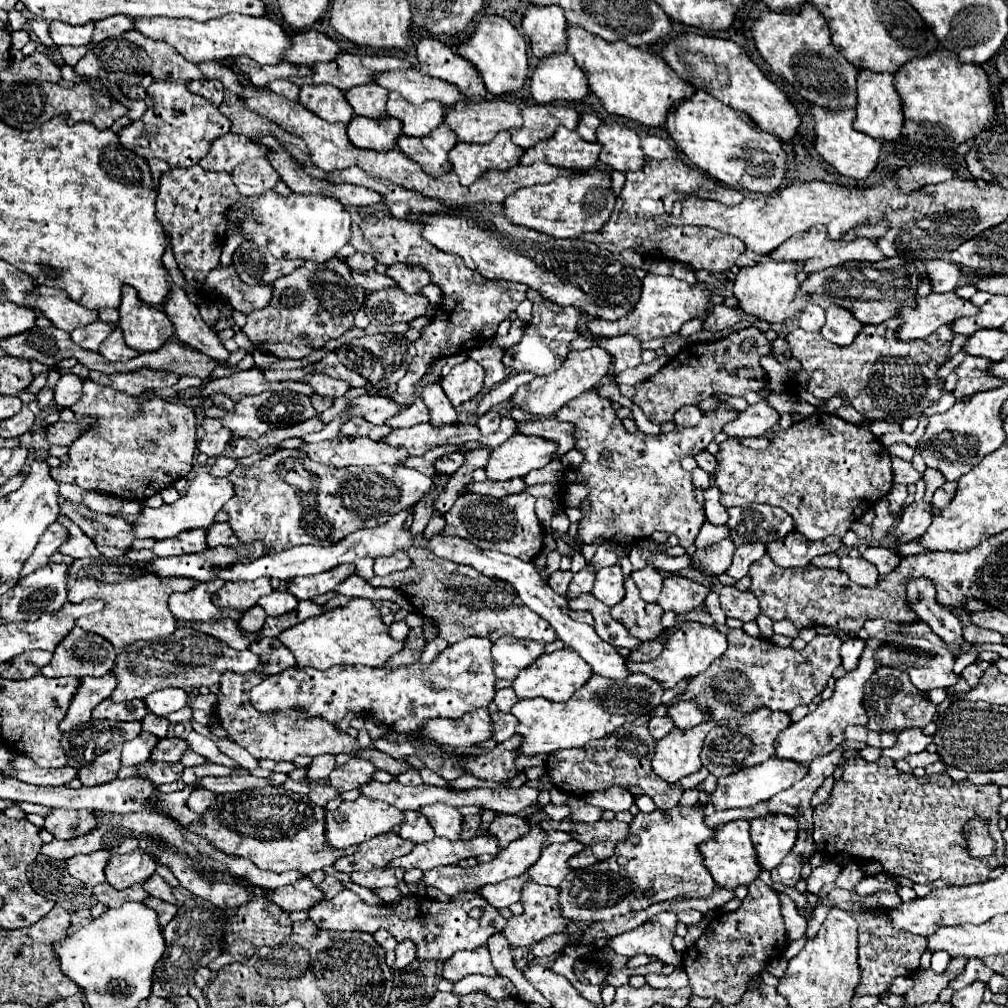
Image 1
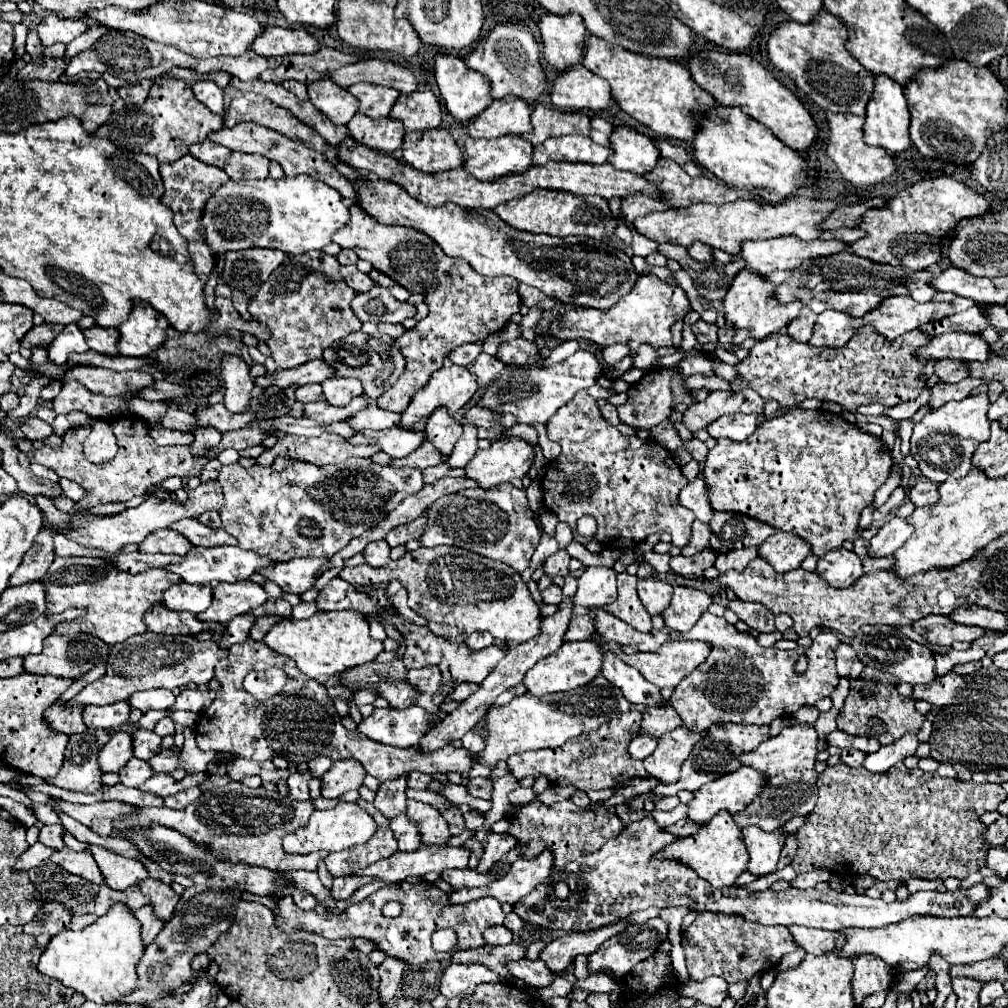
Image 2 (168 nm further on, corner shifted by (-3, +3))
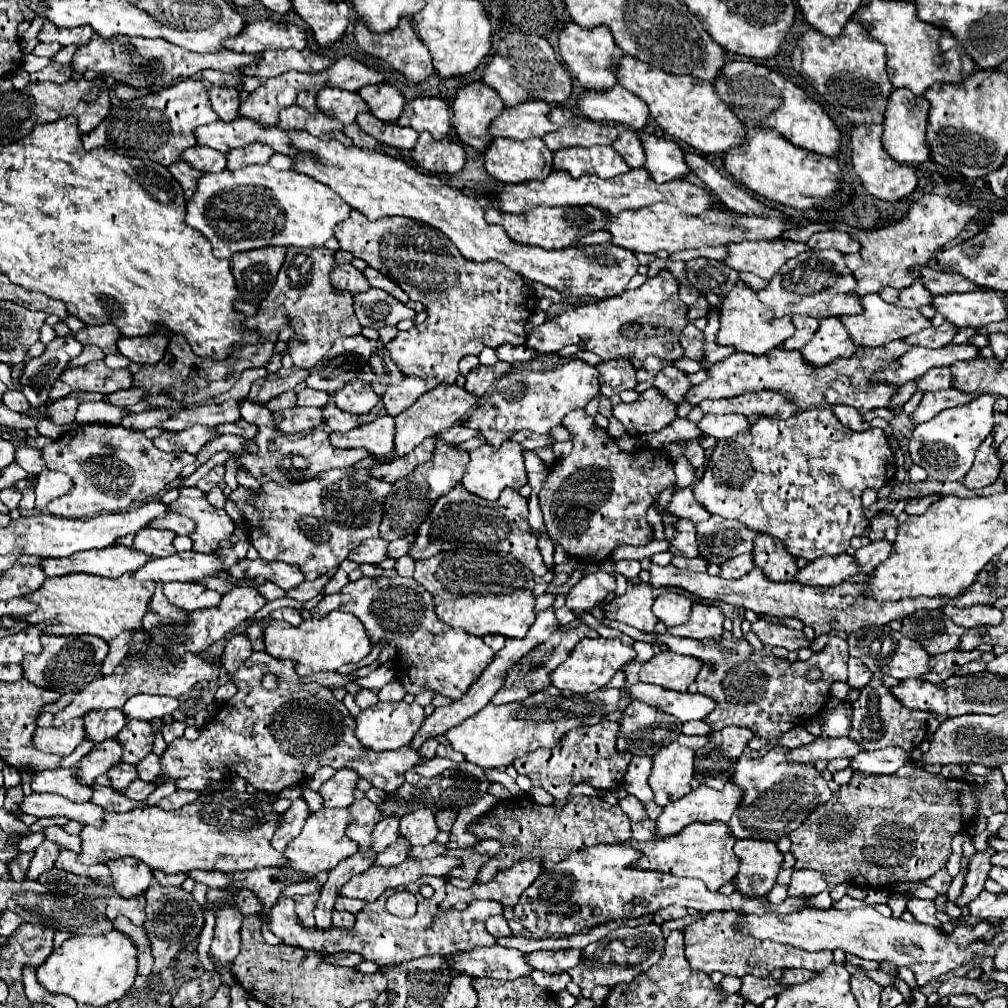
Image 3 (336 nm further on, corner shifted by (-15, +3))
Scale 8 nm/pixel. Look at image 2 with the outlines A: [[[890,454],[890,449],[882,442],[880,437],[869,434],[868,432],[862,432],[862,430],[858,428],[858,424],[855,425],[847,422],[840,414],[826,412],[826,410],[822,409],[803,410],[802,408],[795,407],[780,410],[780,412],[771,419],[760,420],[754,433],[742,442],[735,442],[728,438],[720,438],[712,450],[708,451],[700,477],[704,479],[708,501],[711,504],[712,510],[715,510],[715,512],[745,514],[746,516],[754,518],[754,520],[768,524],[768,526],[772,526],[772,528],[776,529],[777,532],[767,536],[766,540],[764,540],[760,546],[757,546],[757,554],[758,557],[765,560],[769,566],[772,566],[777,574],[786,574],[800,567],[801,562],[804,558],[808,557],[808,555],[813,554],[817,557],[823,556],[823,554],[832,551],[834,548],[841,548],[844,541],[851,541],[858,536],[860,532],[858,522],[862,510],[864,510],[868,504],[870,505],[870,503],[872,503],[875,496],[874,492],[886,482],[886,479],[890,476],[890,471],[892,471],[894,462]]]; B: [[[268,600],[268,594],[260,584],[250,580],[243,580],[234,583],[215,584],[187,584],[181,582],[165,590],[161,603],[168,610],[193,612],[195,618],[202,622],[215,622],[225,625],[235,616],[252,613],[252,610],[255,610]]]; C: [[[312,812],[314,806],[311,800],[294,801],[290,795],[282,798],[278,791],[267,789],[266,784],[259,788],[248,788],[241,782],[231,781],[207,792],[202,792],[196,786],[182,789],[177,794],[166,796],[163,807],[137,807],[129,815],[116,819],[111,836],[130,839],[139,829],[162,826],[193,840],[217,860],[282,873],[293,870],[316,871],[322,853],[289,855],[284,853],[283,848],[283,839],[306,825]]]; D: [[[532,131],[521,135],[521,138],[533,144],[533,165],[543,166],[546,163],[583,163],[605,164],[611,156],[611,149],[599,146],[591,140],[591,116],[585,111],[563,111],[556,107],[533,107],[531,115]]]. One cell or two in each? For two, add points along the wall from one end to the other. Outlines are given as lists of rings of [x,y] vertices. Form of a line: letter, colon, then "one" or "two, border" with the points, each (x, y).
A: two, border (777, 531), (780, 529), (797, 535), (809, 545), (811, 553)
B: two, border (212, 584), (212, 599), (209, 606), (195, 614)
C: two, border (203, 792), (182, 809), (163, 807)
D: two, border (590, 137), (578, 133), (553, 136), (548, 137), (534, 147)

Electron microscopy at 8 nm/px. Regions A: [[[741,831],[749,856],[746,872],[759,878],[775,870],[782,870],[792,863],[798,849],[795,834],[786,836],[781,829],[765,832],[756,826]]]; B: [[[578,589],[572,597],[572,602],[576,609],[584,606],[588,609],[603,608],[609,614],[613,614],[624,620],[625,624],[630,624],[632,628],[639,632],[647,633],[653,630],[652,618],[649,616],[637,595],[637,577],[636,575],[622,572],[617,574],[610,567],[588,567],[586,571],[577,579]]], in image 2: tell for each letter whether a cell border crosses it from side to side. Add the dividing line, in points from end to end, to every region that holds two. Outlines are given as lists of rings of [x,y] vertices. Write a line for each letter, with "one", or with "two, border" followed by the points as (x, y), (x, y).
A: two, border (787, 836), (779, 853), (776, 864), (777, 869)
B: two, border (617, 574), (616, 596), (603, 607)

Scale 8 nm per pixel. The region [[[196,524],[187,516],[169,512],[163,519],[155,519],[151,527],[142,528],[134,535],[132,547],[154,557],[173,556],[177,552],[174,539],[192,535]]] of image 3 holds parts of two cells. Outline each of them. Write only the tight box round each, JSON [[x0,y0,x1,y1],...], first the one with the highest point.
[[151,512,196,536],[132,527,177,557]]

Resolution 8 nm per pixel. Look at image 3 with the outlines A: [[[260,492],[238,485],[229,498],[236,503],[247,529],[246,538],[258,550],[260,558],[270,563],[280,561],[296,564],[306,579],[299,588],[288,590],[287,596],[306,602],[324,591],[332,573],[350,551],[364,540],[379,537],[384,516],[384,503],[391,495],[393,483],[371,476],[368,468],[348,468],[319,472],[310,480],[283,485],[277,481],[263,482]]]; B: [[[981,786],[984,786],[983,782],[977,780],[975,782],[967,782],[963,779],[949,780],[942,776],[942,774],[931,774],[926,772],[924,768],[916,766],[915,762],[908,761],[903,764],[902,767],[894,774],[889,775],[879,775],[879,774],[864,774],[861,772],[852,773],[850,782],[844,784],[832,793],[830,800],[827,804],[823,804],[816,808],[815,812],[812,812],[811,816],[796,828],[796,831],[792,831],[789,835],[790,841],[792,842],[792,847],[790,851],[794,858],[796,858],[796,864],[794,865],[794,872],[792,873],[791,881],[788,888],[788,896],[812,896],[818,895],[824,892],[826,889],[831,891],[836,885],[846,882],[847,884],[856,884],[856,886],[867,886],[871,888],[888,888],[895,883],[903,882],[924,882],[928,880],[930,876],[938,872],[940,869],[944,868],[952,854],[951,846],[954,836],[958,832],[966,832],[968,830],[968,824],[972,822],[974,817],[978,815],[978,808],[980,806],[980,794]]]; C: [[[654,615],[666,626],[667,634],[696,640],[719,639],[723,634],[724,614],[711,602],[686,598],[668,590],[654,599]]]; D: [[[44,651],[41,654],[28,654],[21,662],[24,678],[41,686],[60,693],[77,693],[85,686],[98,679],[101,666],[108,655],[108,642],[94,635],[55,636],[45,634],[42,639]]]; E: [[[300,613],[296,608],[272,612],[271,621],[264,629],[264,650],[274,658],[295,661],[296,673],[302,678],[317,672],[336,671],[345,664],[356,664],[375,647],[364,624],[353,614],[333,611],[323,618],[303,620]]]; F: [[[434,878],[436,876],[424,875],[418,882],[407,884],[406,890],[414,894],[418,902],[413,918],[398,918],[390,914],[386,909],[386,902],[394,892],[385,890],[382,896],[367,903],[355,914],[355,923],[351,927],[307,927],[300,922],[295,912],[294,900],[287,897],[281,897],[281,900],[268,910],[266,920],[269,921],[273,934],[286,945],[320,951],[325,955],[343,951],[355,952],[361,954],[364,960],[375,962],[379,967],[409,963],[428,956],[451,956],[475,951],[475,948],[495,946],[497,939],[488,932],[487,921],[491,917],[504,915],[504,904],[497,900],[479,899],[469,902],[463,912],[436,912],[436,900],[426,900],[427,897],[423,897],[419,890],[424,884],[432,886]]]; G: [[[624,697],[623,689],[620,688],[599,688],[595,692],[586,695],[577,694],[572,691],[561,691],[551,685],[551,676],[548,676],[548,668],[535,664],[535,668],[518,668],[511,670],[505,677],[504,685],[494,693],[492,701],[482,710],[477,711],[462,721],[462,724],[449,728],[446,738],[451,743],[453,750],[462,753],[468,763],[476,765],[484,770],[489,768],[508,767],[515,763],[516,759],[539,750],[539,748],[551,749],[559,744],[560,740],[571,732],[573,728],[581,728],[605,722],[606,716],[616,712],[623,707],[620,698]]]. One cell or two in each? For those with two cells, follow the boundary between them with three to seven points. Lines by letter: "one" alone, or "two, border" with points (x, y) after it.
A: two, border (338, 567), (335, 566), (311, 580), (305, 579)
B: two, border (794, 869), (818, 869), (824, 874), (828, 888)
C: two, border (694, 600), (691, 603), (688, 619), (668, 627)
D: one
E: two, border (271, 619), (283, 619), (294, 625), (303, 621)
F: one
G: two, border (550, 685), (536, 690), (517, 701), (499, 704), (491, 703)

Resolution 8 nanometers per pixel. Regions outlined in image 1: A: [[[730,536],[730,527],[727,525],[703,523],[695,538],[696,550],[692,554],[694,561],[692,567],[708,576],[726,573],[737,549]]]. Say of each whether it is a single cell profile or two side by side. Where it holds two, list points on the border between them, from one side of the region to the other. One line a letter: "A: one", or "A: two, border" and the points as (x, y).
A: two, border (729, 538), (723, 538), (711, 545), (696, 548)

